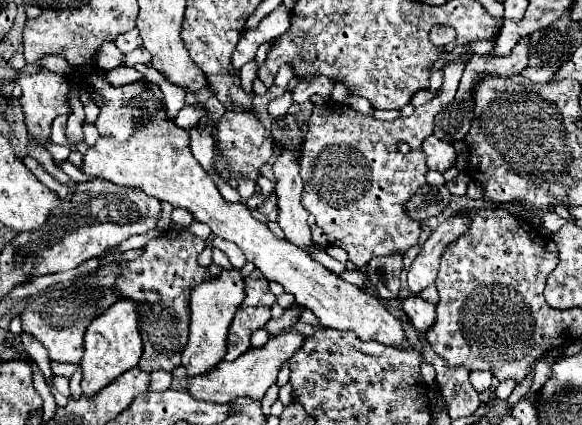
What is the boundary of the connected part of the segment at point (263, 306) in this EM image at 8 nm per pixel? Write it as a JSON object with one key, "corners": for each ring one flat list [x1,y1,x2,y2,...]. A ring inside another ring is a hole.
{"corners":[[255,269,245,279,245,301,235,313,233,325,229,327,229,351,225,355,225,361,235,361,239,355,243,355,249,349,251,333,261,329,269,319,269,307,273,305,275,295,269,289,269,281]]}

